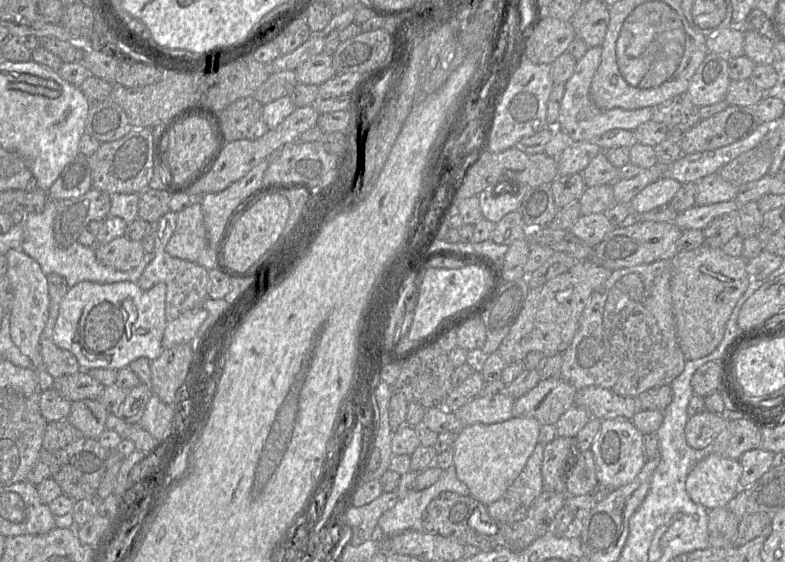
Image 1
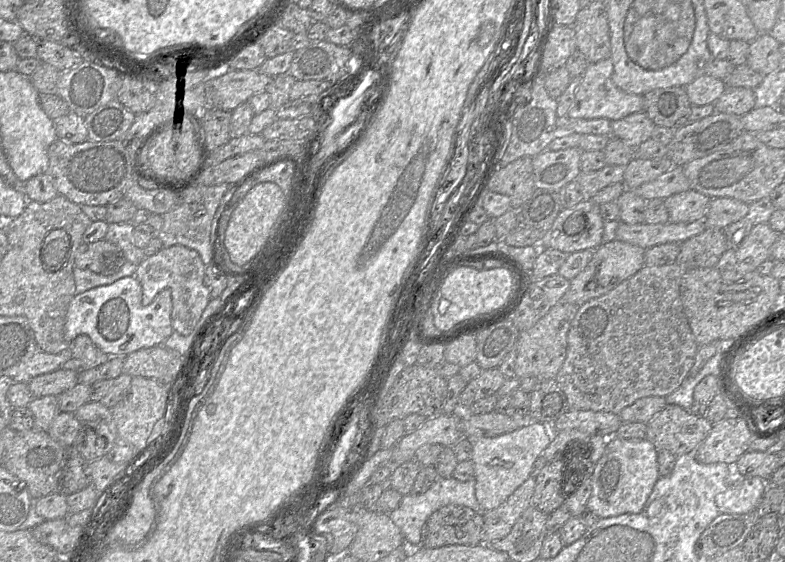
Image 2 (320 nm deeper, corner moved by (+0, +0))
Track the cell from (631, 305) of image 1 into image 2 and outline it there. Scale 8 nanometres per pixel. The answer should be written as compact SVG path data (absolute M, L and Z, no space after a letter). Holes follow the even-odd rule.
M676 262L662 266L643 266L636 274L621 282L614 289L579 306L568 331L566 359L555 377L558 385L566 395L570 410L592 410L619 414L624 408L641 398L650 396L667 397L680 387L689 376L699 349L681 298L681 279L683 274L684 269Z

